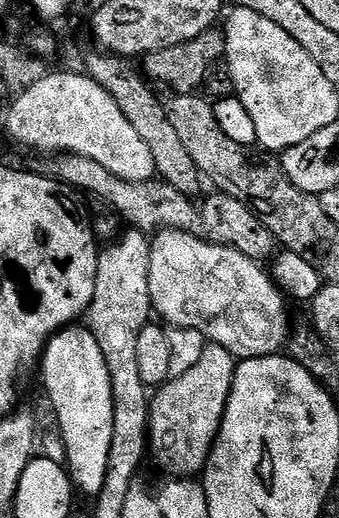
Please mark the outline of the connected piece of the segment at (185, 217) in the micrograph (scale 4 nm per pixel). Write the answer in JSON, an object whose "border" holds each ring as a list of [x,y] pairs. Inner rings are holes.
{"border":[[[56,155],[51,161],[51,176],[61,185],[71,187],[81,194],[88,193],[89,198],[108,204],[124,223],[142,233],[155,235],[162,229],[177,229],[209,241],[212,245],[229,246],[257,263],[271,262],[277,256],[278,242],[275,235],[241,201],[222,192],[202,201],[187,197],[161,179],[127,181],[106,171],[106,167],[94,163],[94,159],[86,159],[82,155]]]}

